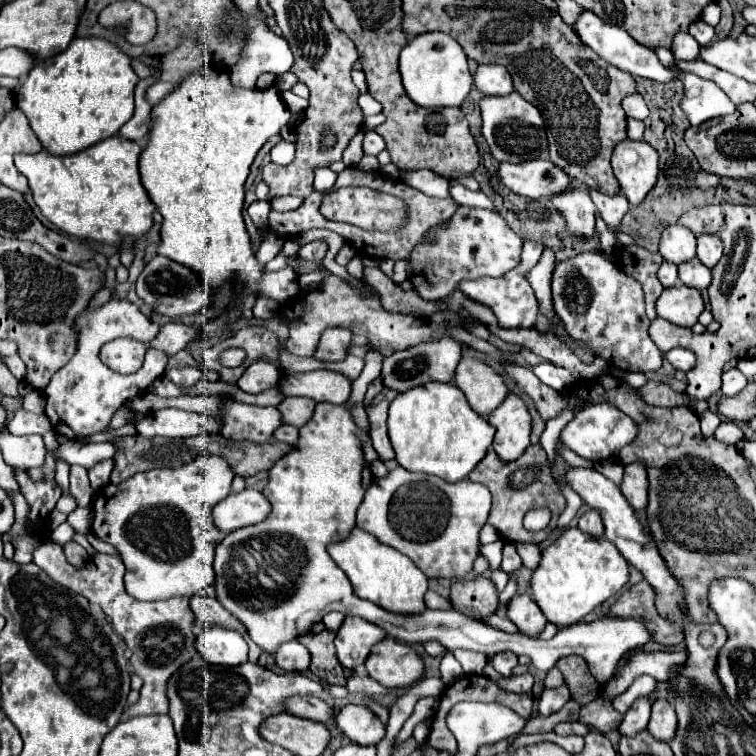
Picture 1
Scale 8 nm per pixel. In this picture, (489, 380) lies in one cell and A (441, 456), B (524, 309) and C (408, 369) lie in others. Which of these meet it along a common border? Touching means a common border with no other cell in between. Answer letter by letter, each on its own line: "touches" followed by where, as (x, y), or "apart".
A: touches (467, 401)
B: apart
C: touches (455, 368)

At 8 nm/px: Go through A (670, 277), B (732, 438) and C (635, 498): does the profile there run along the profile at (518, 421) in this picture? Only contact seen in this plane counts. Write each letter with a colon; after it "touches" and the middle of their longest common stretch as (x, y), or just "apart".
A: apart
B: apart
C: apart

